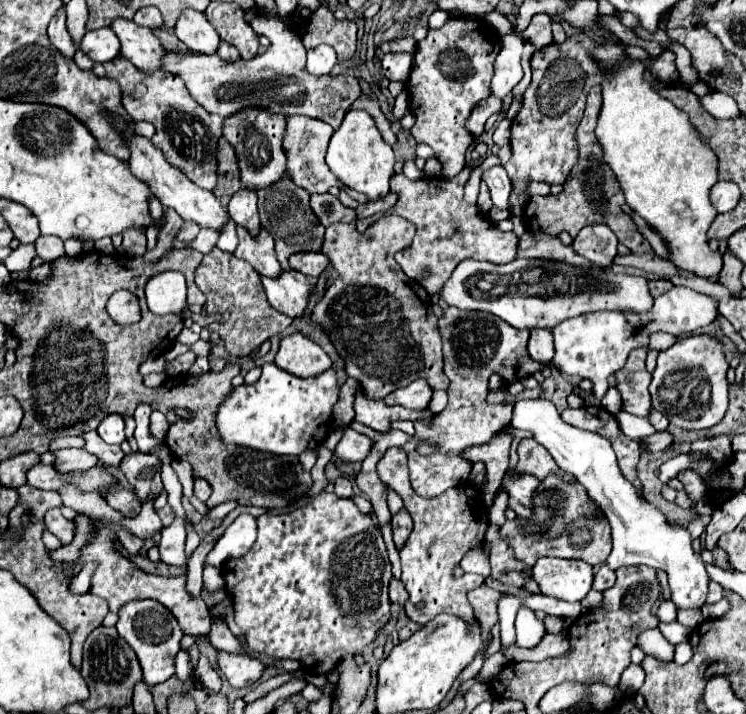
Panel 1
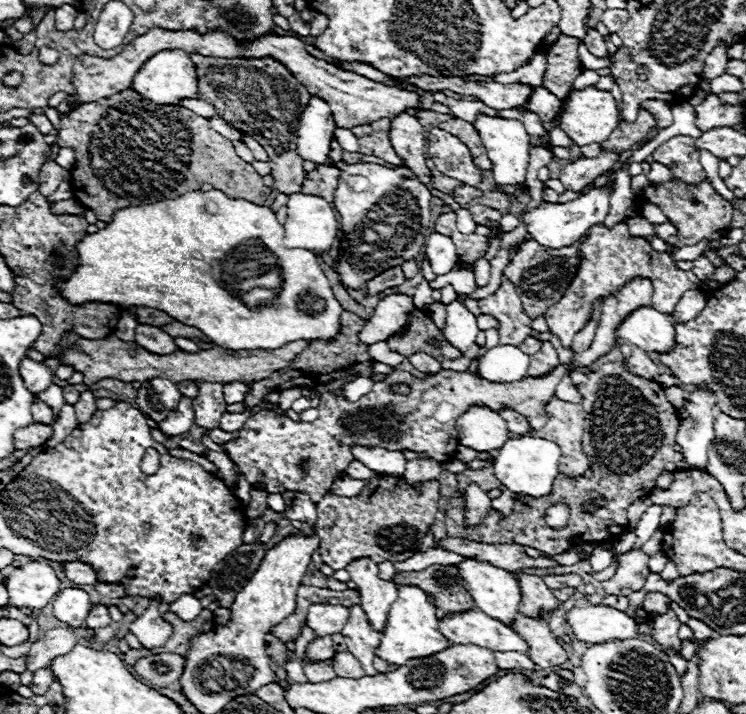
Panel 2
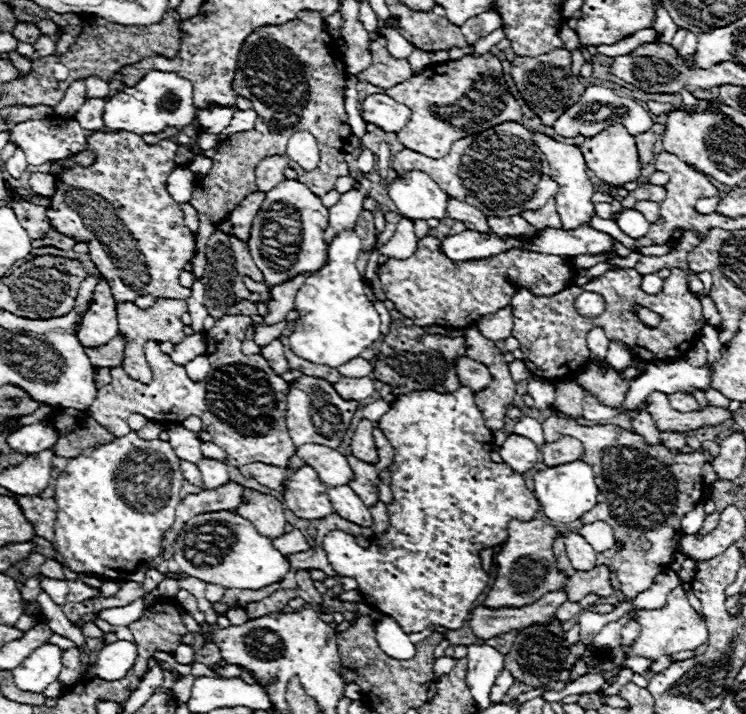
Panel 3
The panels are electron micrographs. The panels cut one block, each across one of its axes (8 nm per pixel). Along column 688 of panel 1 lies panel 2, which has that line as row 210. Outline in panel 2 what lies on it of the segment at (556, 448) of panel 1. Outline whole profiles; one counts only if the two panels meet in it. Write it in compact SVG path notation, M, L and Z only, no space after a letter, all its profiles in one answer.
M596 188L596 190L588 192L586 196L582 196L578 200L570 200L566 204L542 202L540 208L536 208L530 214L524 216L524 222L526 222L528 232L532 234L532 238L538 244L558 250L558 248L564 248L564 246L570 246L570 244L578 242L590 226L602 224L606 214L608 214L608 208L610 208L610 194L602 188Z

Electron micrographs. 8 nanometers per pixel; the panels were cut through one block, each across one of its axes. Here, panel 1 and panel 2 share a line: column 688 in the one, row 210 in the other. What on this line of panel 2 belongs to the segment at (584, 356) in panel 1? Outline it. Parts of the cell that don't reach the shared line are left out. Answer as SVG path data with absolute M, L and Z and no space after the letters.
M292 194L286 206L286 246L328 252L338 232L338 220L332 204L320 196Z

